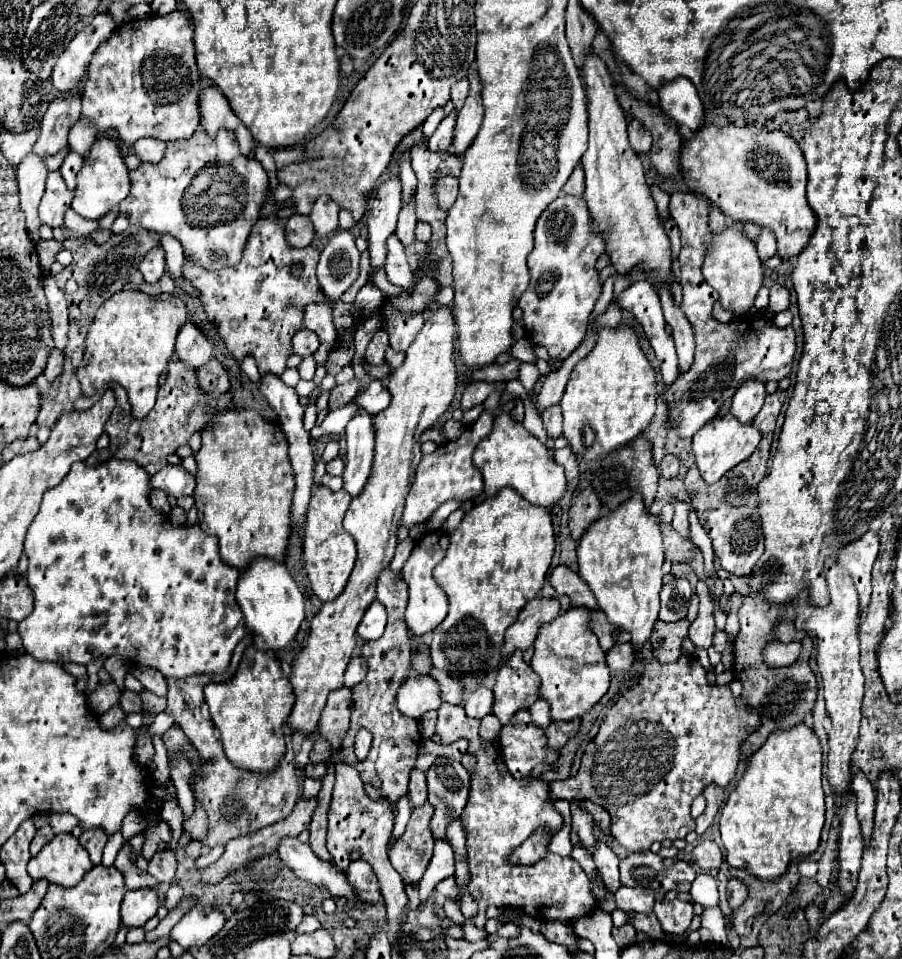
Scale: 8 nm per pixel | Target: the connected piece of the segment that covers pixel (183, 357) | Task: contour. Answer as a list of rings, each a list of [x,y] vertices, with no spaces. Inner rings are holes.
[[[186,324],[176,340],[176,358],[192,370],[198,370],[212,358],[212,342],[200,332],[198,326]]]

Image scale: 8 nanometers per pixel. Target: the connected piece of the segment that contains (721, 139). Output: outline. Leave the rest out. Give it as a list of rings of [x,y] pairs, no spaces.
[[[704,122],[698,132],[690,140],[682,144],[680,150],[680,170],[684,176],[684,182],[690,190],[704,194],[714,206],[722,210],[728,218],[736,222],[756,222],[762,226],[768,226],[776,234],[778,242],[778,254],[784,260],[792,260],[800,254],[802,246],[810,240],[816,216],[806,200],[806,162],[800,146],[794,138],[784,134],[782,130],[766,130],[756,126],[716,126],[710,122]]]

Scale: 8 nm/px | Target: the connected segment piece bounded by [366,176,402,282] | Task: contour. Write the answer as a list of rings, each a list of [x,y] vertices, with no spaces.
[[[392,176],[374,194],[374,200],[370,200],[368,214],[366,214],[368,254],[370,254],[368,282],[372,282],[372,272],[378,268],[384,268],[386,264],[386,256],[388,256],[386,240],[396,230],[400,208],[402,208],[402,184],[400,184],[400,178]]]

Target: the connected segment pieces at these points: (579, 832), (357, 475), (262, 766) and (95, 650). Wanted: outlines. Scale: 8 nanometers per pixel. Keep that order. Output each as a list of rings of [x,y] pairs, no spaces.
[[[570,802],[572,806],[572,832],[570,832],[570,840],[574,846],[582,846],[586,848],[590,854],[594,854],[594,846],[596,846],[596,836],[594,836],[594,822],[592,816],[584,810],[578,808],[578,802]]]
[[[358,410],[354,418],[346,424],[346,442],[348,442],[348,460],[344,466],[344,490],[354,496],[360,494],[374,458],[374,430],[372,416],[366,410]]]
[[[248,646],[236,674],[228,682],[210,682],[204,688],[204,698],[210,706],[210,718],[220,730],[220,740],[228,760],[252,772],[270,772],[278,766],[284,754],[282,726],[294,706],[290,680],[282,674],[276,656]]]
[[[110,458],[96,466],[86,466],[84,462],[78,462],[74,470],[70,470],[68,478],[64,478],[54,490],[46,492],[40,504],[40,512],[36,514],[36,520],[32,522],[32,532],[26,536],[24,552],[30,558],[26,580],[30,588],[34,590],[34,610],[30,616],[26,616],[18,624],[18,634],[22,636],[22,644],[28,654],[42,662],[76,662],[76,664],[88,664],[96,660],[98,656],[122,656],[128,660],[134,660],[136,664],[152,666],[160,670],[166,678],[186,678],[192,674],[218,674],[224,672],[230,664],[234,646],[244,636],[244,616],[236,602],[236,582],[240,576],[240,570],[234,566],[228,566],[222,562],[218,554],[218,538],[206,534],[198,524],[194,526],[172,526],[170,520],[162,514],[158,514],[150,502],[150,476],[130,460],[116,460]]]

